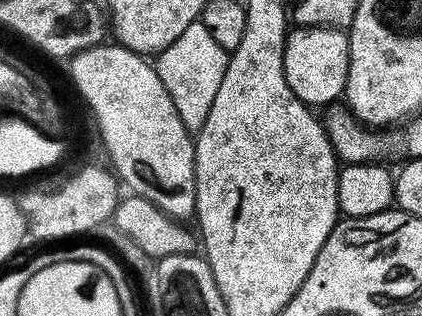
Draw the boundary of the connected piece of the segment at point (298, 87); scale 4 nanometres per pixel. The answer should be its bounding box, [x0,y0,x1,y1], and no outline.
[284,26,350,108]

